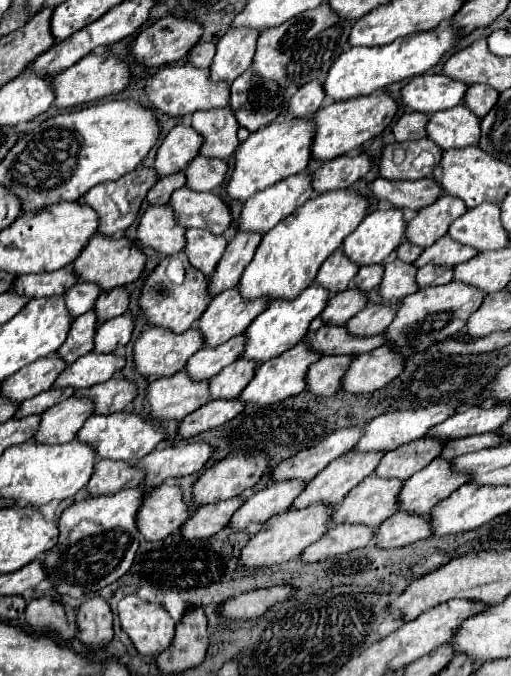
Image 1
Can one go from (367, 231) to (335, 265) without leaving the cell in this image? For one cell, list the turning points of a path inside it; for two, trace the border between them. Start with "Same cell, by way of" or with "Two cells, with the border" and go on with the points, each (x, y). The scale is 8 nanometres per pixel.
Two cells, with the border (342, 247), (345, 257), (348, 260), (350, 260), (350, 262), (358, 264), (359, 267)

